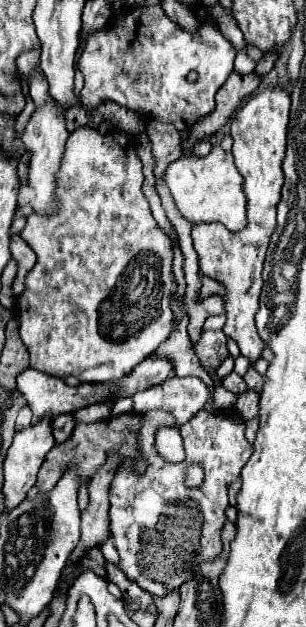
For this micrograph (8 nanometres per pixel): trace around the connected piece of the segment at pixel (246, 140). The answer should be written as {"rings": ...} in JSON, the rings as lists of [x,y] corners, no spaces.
{"rings":[[[268,88],[252,96],[230,122],[230,134],[234,138],[232,154],[236,168],[244,178],[244,193],[247,198],[246,218],[248,224],[240,232],[232,232],[218,222],[202,222],[192,226],[194,248],[200,256],[200,272],[224,286],[224,334],[234,338],[248,360],[258,360],[264,342],[256,332],[256,308],[262,290],[262,268],[270,236],[276,226],[276,204],[280,200],[280,188],[284,184],[282,160],[288,140],[290,122],[290,96],[284,88]]]}

